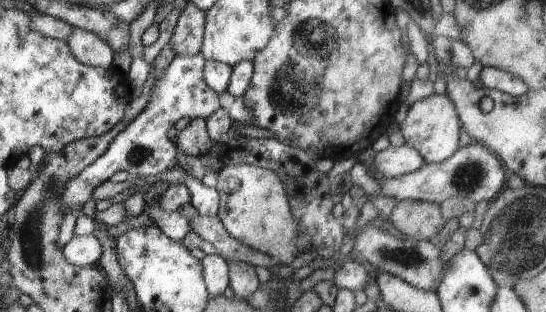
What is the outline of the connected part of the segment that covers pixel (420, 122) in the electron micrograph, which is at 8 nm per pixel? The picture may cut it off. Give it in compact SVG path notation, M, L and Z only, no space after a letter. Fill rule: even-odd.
M446 93L434 94L415 102L400 125L404 144L415 148L424 157L426 163L441 163L450 158L460 148L460 134L463 129L457 106Z

